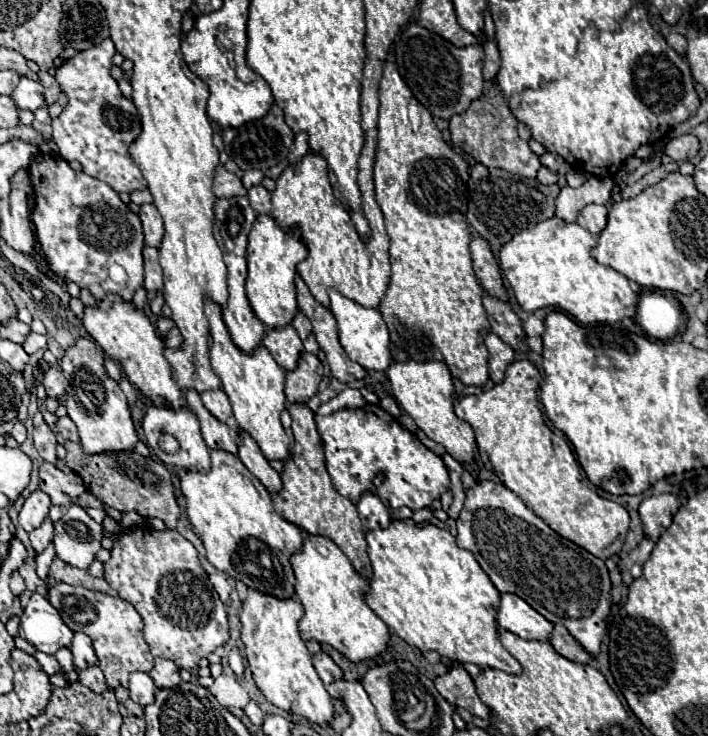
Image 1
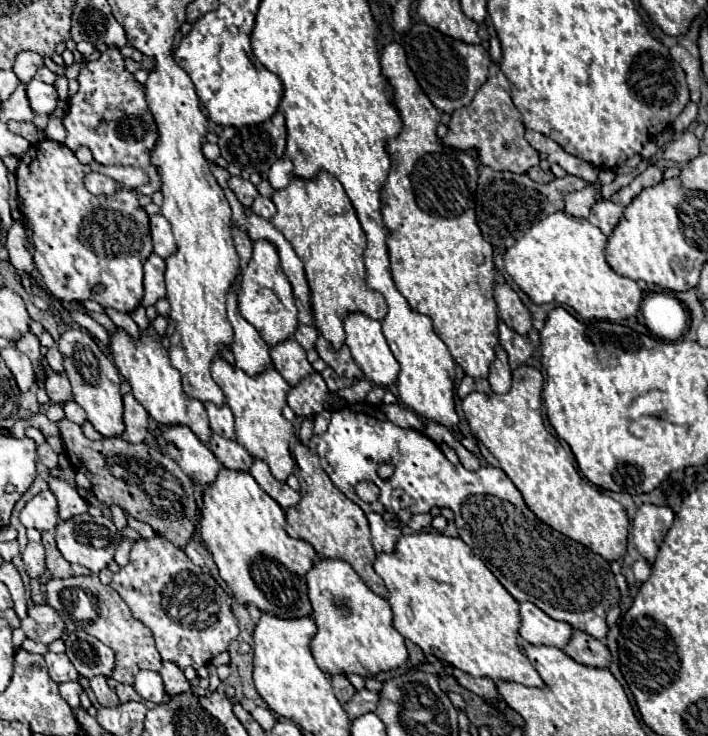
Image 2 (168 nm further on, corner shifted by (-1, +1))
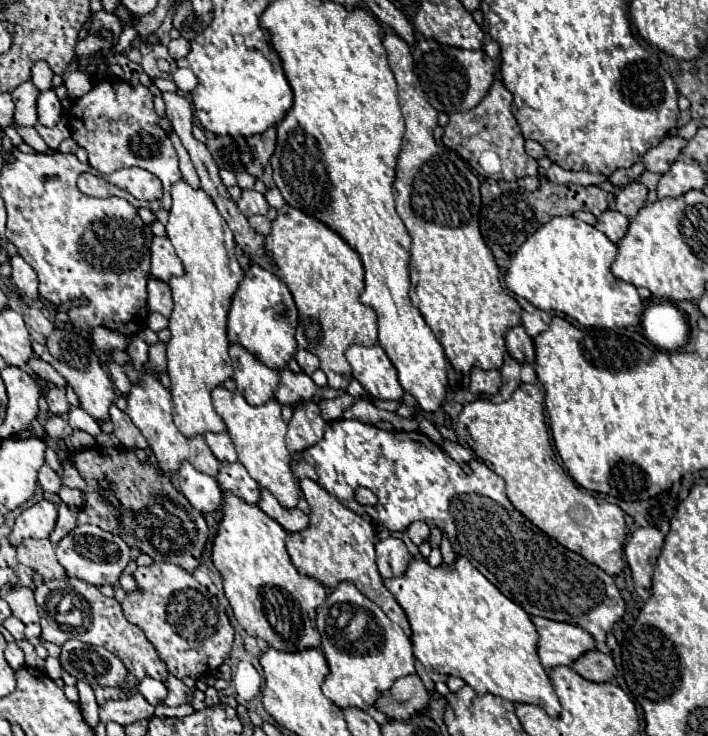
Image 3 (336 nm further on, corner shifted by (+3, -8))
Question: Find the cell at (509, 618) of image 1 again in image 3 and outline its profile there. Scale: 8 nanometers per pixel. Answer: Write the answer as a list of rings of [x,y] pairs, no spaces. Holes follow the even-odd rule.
[[[532,616],[532,624],[538,632],[536,654],[544,668],[552,666],[570,666],[584,650],[594,648],[594,640],[588,632],[580,630],[578,626],[552,622],[548,618]]]

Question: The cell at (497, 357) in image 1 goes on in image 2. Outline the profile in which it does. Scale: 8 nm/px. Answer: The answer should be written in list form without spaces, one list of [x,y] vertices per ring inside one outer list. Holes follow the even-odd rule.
[[[502,347],[496,349],[496,359],[490,365],[488,383],[490,383],[494,393],[508,393],[508,389],[512,385],[512,373],[508,367],[508,357],[506,357],[506,351]]]

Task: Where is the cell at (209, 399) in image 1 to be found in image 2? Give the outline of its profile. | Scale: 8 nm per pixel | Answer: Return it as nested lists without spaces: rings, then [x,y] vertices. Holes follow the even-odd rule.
[[[206,403],[204,407],[208,411],[212,433],[222,435],[222,437],[228,437],[228,439],[236,439],[236,435],[234,435],[234,417],[232,417],[230,407],[228,405],[216,407],[212,403]]]

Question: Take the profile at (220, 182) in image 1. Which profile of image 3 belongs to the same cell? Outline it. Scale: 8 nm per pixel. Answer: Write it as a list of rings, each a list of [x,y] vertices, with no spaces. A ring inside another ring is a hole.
[[[242,190],[242,196],[238,200],[238,208],[240,208],[240,212],[244,216],[252,216],[252,214],[266,216],[270,206],[268,206],[266,198],[260,192],[256,192],[256,190]]]

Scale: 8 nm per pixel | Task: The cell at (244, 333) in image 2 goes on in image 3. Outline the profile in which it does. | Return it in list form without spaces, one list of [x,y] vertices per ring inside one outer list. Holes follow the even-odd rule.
[[[230,342],[230,358],[238,366],[234,366],[234,382],[236,388],[252,402],[252,406],[260,406],[276,392],[278,372],[264,366],[254,354],[250,354],[242,344]]]

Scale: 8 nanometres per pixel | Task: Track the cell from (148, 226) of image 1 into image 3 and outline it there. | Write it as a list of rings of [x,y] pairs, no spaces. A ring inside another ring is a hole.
[[[154,236],[150,250],[152,250],[152,276],[154,278],[168,282],[168,278],[184,274],[184,266],[166,236]]]

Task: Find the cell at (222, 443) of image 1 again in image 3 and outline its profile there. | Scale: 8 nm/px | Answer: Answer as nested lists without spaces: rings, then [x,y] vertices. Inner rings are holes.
[[[222,462],[218,476],[218,484],[222,490],[228,490],[248,504],[258,504],[258,482],[252,480],[248,470],[240,462]]]

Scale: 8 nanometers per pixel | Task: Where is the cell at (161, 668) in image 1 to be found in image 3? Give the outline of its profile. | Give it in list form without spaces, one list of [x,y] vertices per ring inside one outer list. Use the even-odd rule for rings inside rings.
[[[168,676],[168,680],[164,682],[168,688],[168,698],[164,700],[166,706],[180,706],[180,704],[188,704],[192,702],[192,690],[186,688],[186,684],[182,680],[178,680],[176,676]]]

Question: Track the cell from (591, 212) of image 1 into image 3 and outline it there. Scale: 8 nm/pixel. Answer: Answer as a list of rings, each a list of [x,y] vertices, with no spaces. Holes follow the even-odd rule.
[[[606,210],[604,214],[598,216],[596,224],[594,224],[596,230],[600,230],[602,234],[606,234],[608,240],[612,242],[618,242],[624,234],[626,234],[626,228],[628,228],[628,218],[620,212],[614,212],[614,210]]]

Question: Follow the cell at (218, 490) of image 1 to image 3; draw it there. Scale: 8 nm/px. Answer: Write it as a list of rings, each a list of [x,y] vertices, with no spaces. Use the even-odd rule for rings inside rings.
[[[224,492],[222,500],[222,520],[218,524],[216,538],[212,542],[212,562],[222,574],[224,594],[234,610],[238,624],[250,634],[264,638],[276,650],[304,650],[304,646],[318,646],[320,634],[316,630],[314,618],[316,608],[324,604],[326,588],[312,576],[300,574],[286,552],[288,532],[268,514],[264,514],[256,504],[248,504],[232,492]]]

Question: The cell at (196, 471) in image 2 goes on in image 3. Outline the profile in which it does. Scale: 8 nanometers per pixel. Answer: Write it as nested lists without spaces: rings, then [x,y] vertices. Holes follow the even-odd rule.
[[[184,460],[180,470],[176,472],[176,482],[178,482],[178,490],[202,514],[214,512],[222,502],[222,490],[216,478],[196,470],[188,460]]]

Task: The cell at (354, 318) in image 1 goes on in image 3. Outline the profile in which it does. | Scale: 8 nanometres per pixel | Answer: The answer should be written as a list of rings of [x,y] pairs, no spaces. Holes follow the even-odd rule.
[[[352,344],[346,350],[346,360],[352,366],[352,376],[366,388],[372,398],[378,400],[402,400],[402,386],[388,354],[380,344],[360,346]]]

